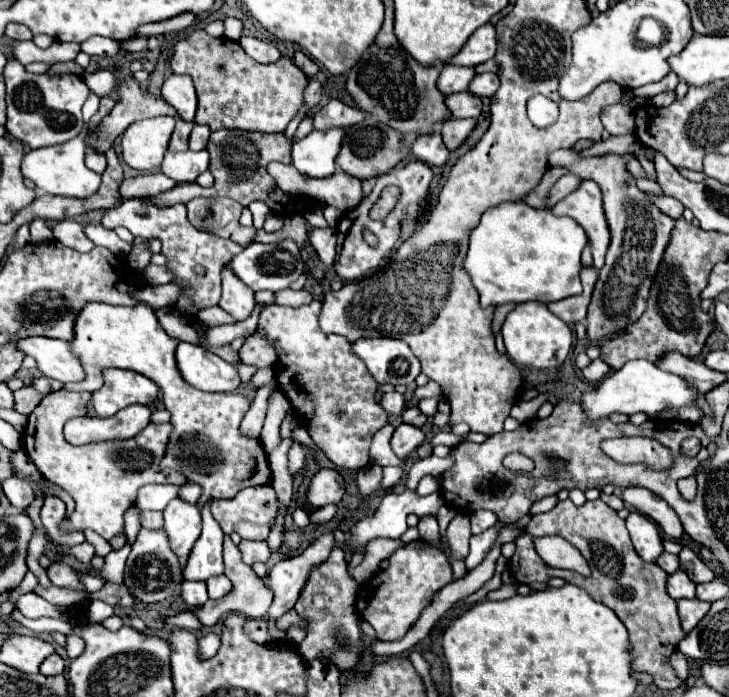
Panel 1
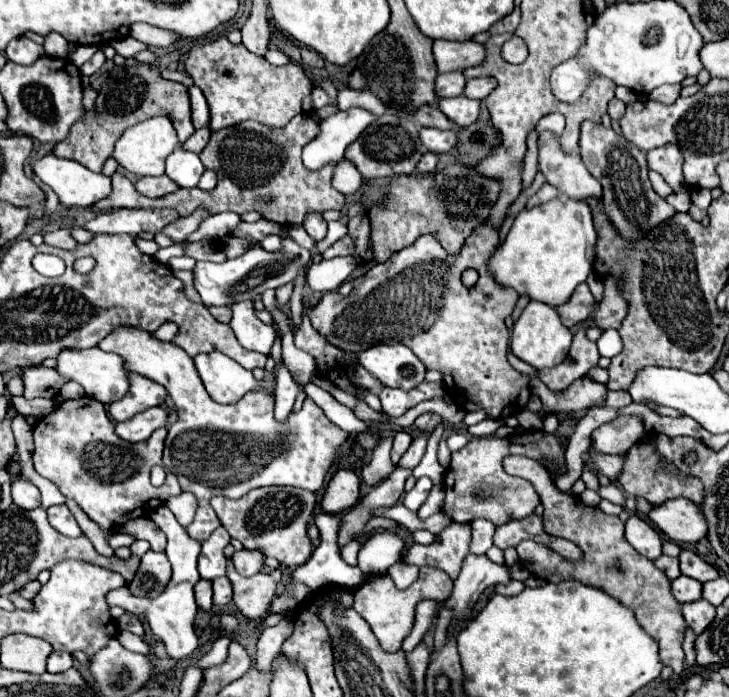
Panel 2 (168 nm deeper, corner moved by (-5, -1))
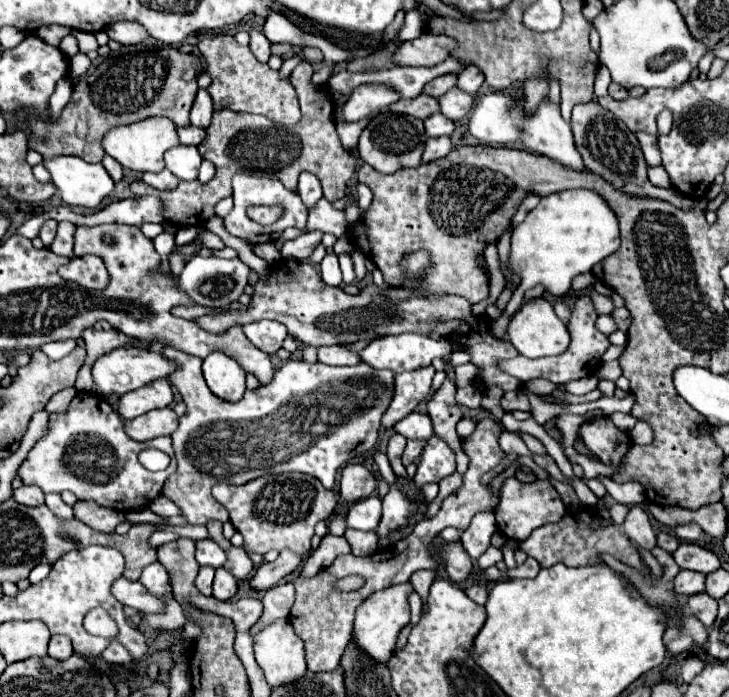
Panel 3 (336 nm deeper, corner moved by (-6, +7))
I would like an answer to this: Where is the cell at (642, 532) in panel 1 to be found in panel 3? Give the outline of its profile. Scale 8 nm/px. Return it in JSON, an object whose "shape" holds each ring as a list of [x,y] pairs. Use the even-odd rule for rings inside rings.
{"shape":[[[633,506],[623,522],[623,530],[625,534],[641,548],[645,550],[653,550],[657,546],[657,536],[651,528],[649,516],[645,514],[645,510],[641,506]]]}

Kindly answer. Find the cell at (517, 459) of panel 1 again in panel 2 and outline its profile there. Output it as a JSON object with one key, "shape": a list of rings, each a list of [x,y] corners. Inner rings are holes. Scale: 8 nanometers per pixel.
{"shape":[[[506,456],[504,458],[504,470],[512,476],[530,480],[536,488],[542,506],[544,506],[544,530],[552,536],[572,540],[582,550],[582,560],[566,560],[558,556],[552,548],[546,548],[534,540],[526,540],[528,544],[518,544],[518,556],[520,566],[526,568],[530,574],[536,574],[538,578],[546,582],[562,582],[562,580],[582,580],[588,586],[596,586],[616,600],[620,600],[624,606],[632,608],[636,614],[636,620],[640,626],[660,644],[660,660],[662,664],[670,666],[676,674],[682,674],[684,670],[684,652],[682,652],[682,638],[686,622],[680,614],[680,604],[670,592],[670,580],[662,570],[654,566],[654,562],[646,560],[644,556],[638,556],[630,548],[630,544],[624,538],[624,524],[618,516],[606,516],[598,508],[588,508],[578,502],[578,498],[566,496],[556,490],[552,484],[546,468],[542,468],[540,462],[526,458],[526,456]]]}

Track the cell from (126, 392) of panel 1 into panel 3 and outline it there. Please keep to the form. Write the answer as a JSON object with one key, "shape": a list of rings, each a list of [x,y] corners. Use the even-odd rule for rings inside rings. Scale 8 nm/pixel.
{"shape":[[[159,378],[159,380],[145,384],[143,388],[123,394],[119,398],[117,410],[125,420],[131,420],[131,418],[137,418],[149,410],[165,408],[171,404],[171,400],[173,400],[173,392],[171,392],[169,382],[165,378]]]}

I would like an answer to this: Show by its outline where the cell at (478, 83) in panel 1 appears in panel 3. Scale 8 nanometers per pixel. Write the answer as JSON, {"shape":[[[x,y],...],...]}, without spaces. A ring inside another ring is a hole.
{"shape":[[[467,66],[465,70],[461,70],[459,74],[459,82],[457,82],[457,88],[461,88],[463,92],[469,92],[471,96],[475,96],[481,88],[481,84],[485,82],[485,76],[479,68],[475,66]]]}

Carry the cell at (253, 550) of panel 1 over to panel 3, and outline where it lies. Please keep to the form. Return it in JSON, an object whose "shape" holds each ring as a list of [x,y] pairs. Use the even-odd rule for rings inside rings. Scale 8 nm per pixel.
{"shape":[[[231,548],[227,552],[227,562],[225,562],[225,568],[239,580],[245,580],[249,576],[249,572],[253,570],[253,562],[251,558],[247,556],[247,552],[243,548]]]}

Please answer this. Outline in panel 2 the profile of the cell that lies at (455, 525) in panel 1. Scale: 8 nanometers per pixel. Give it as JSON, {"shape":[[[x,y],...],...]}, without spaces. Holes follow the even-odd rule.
{"shape":[[[450,524],[444,528],[436,541],[430,545],[414,543],[406,550],[402,562],[414,566],[432,566],[446,572],[452,580],[458,578],[462,560],[468,556],[470,546],[470,526],[468,524]]]}

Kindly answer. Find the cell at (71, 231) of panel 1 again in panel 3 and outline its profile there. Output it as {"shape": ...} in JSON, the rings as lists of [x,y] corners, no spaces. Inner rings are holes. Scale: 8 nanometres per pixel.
{"shape":[[[47,220],[47,224],[43,224],[39,236],[43,240],[45,246],[49,246],[53,240],[55,240],[55,234],[57,234],[57,222],[55,220]]]}

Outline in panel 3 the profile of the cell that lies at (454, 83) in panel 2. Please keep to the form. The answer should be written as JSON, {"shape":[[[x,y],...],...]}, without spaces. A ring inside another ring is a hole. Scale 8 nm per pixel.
{"shape":[[[443,74],[443,76],[437,76],[435,80],[431,80],[431,82],[425,86],[425,94],[433,96],[433,98],[439,98],[439,96],[443,96],[447,90],[451,90],[455,84],[457,84],[457,74]]]}

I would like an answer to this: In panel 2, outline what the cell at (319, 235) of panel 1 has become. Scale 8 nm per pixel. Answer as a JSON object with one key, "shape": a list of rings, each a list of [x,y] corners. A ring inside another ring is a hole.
{"shape":[[[308,212],[308,214],[306,214],[306,220],[302,222],[302,226],[306,228],[306,232],[308,232],[316,242],[326,236],[326,222],[324,222],[322,214]]]}

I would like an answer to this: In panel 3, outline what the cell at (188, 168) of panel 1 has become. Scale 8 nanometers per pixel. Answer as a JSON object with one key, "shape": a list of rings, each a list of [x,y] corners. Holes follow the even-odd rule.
{"shape":[[[175,146],[165,152],[165,164],[179,180],[197,180],[201,162],[203,158],[195,146]]]}

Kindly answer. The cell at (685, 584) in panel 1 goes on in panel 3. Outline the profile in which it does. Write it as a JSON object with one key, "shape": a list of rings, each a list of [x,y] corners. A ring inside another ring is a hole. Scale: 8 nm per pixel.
{"shape":[[[681,570],[675,580],[673,580],[675,592],[679,596],[691,596],[691,594],[699,594],[705,590],[705,576],[699,572],[691,572],[691,570]]]}

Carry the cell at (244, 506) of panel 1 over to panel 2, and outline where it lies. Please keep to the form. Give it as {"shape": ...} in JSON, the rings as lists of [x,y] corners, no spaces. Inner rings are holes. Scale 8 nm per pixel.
{"shape":[[[264,486],[250,490],[238,500],[214,496],[210,504],[222,526],[230,532],[232,538],[240,540],[246,550],[258,550],[268,558],[276,558],[282,566],[286,564],[288,568],[296,568],[304,564],[312,554],[308,524],[314,516],[316,500],[316,494],[310,490],[290,486]]]}

